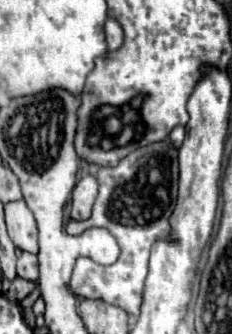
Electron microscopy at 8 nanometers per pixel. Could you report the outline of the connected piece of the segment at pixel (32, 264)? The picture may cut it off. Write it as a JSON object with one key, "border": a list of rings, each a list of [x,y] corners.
{"border":[[[22,254],[20,264],[18,264],[18,276],[36,282],[38,278],[38,260],[34,254]]]}

